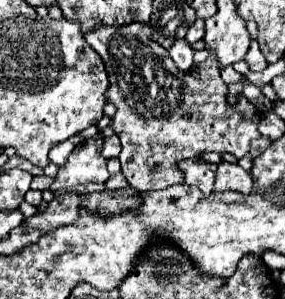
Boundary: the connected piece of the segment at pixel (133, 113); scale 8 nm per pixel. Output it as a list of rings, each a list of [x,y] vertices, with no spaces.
[[[132,22],[120,28],[94,28],[86,34],[86,42],[100,54],[108,72],[108,92],[106,100],[116,106],[116,114],[112,118],[112,128],[120,136],[122,152],[120,164],[122,174],[126,176],[128,184],[138,192],[150,190],[164,190],[168,186],[183,183],[183,173],[176,170],[176,164],[186,158],[196,158],[204,152],[218,152],[218,154],[234,154],[242,158],[250,150],[250,142],[258,138],[258,120],[260,113],[250,102],[240,102],[238,106],[230,106],[226,102],[226,84],[220,78],[220,68],[214,54],[201,63],[192,67],[188,74],[182,74],[174,68],[174,62],[160,44],[152,42],[152,28],[148,24]]]

